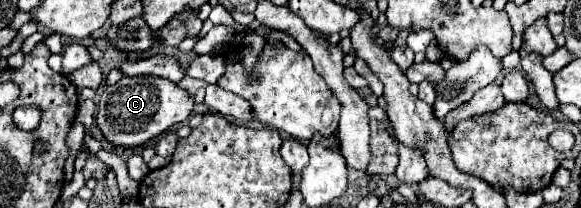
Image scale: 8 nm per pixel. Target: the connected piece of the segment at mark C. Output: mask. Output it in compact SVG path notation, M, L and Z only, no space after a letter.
M125 76L113 86L105 86L97 104L97 126L105 140L121 148L137 148L161 136L173 124L185 122L193 112L193 98L177 84L157 76Z

